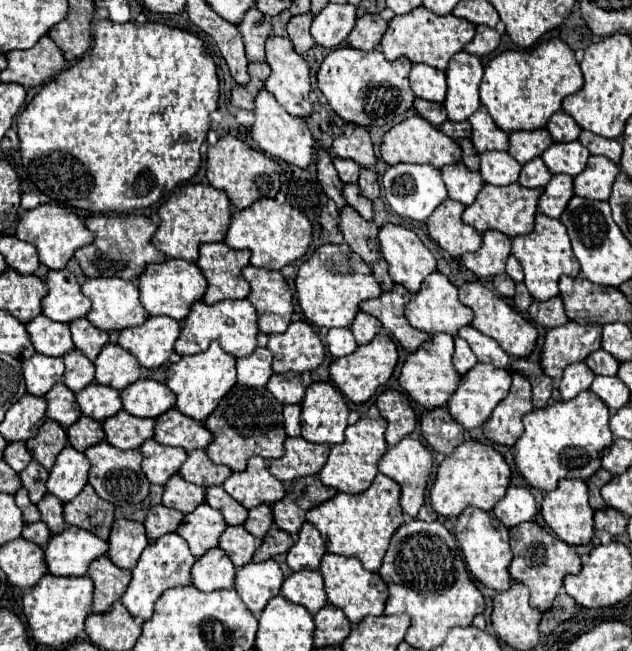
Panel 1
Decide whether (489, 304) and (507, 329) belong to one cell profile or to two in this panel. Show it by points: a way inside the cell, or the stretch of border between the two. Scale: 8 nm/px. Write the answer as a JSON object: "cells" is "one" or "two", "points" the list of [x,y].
{"cells":"one","points":[[496,324]]}

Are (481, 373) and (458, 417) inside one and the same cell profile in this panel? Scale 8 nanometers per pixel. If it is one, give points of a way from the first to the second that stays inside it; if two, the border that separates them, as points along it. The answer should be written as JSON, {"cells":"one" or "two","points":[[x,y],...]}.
{"cells":"one","points":[[461,389]]}

